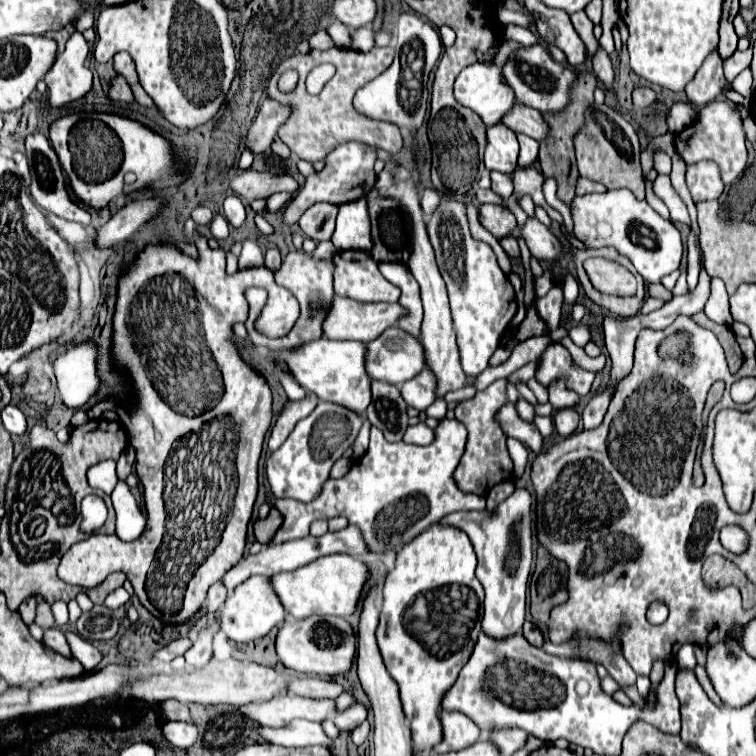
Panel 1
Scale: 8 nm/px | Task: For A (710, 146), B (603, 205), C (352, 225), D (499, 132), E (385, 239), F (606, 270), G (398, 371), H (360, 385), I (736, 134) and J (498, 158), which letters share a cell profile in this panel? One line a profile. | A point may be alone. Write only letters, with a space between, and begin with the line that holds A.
A I
B
C
D J
E
F
G
H

